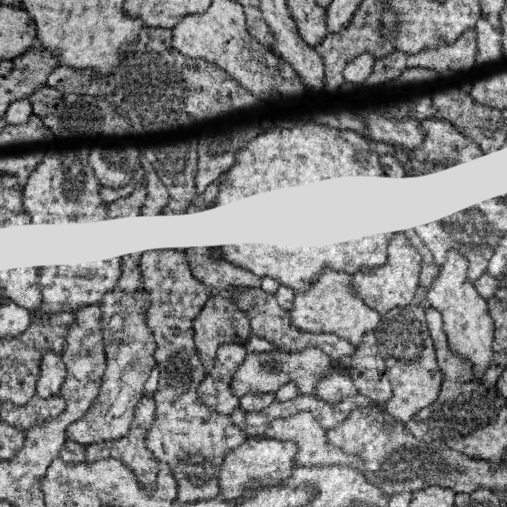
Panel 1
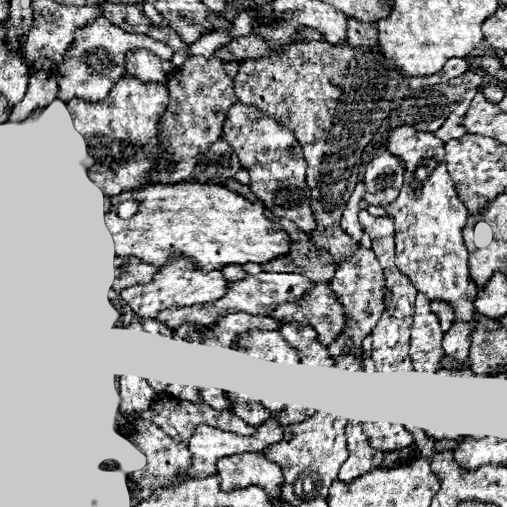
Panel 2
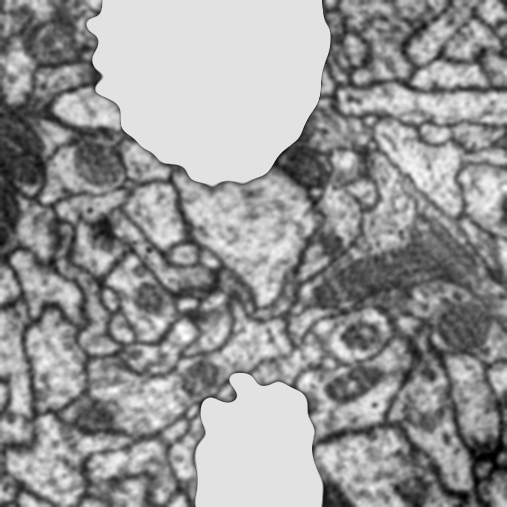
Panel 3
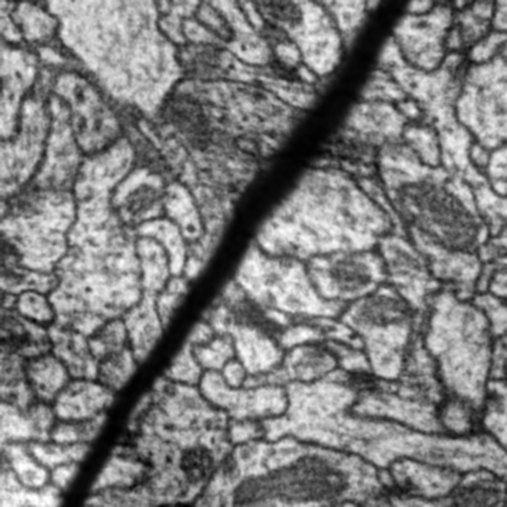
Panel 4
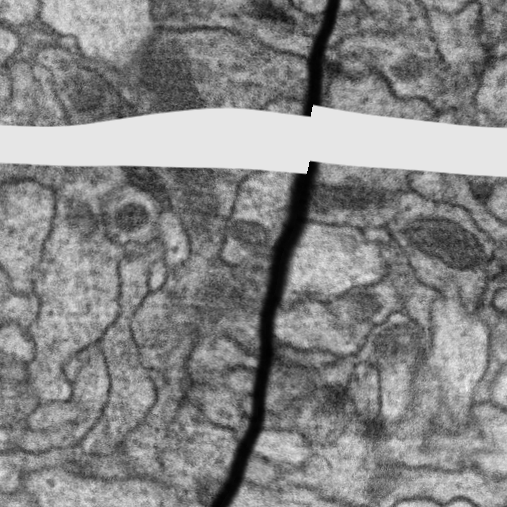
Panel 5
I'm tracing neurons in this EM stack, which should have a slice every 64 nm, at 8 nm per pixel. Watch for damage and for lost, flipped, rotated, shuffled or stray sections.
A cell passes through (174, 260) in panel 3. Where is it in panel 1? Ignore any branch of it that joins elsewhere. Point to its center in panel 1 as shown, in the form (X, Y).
(285, 298)

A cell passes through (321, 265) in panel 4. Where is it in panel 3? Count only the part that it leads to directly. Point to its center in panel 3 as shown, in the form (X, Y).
(144, 157)

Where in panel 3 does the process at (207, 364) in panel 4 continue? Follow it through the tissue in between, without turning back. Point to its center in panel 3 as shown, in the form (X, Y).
(147, 303)

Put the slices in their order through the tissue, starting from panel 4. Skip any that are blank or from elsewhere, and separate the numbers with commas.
4, 5, 2, 1, 3

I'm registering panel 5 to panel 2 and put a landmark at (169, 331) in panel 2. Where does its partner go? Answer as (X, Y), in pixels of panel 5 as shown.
(327, 376)

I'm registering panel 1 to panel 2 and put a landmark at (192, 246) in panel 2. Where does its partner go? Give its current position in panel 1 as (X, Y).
(316, 261)

